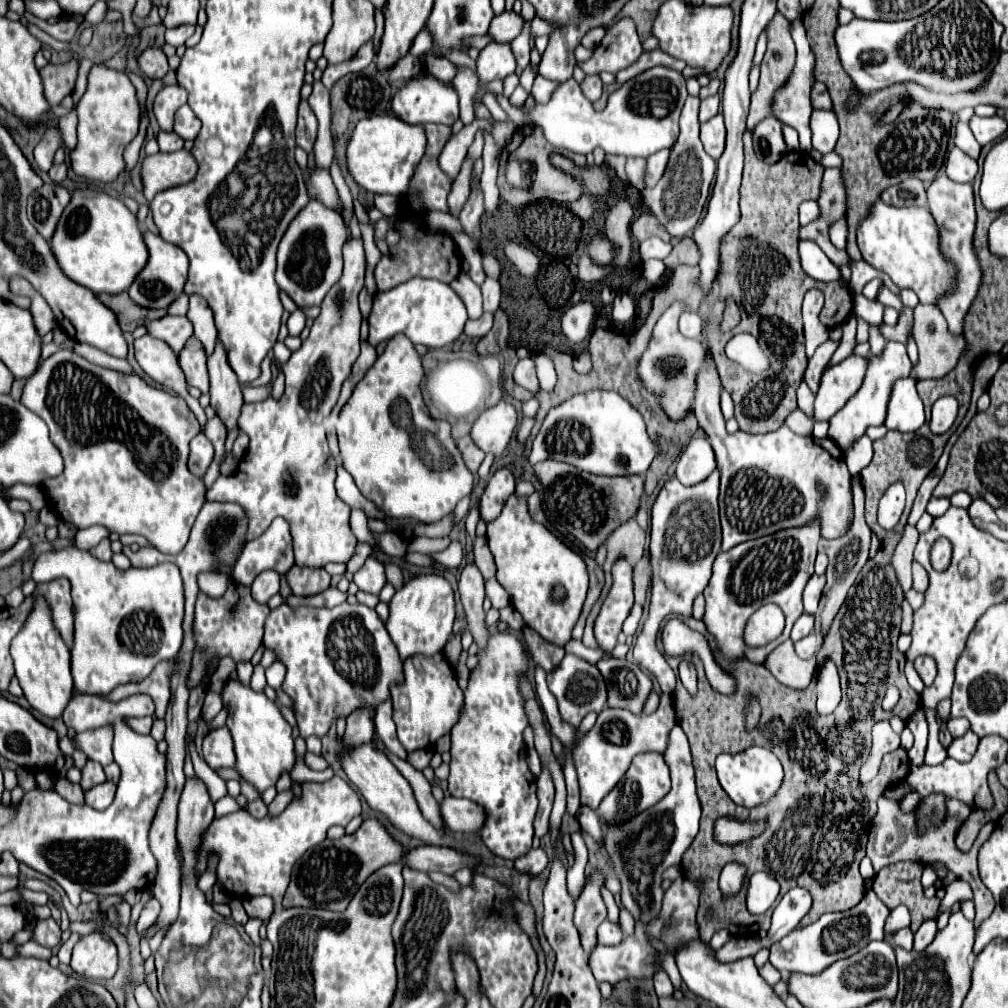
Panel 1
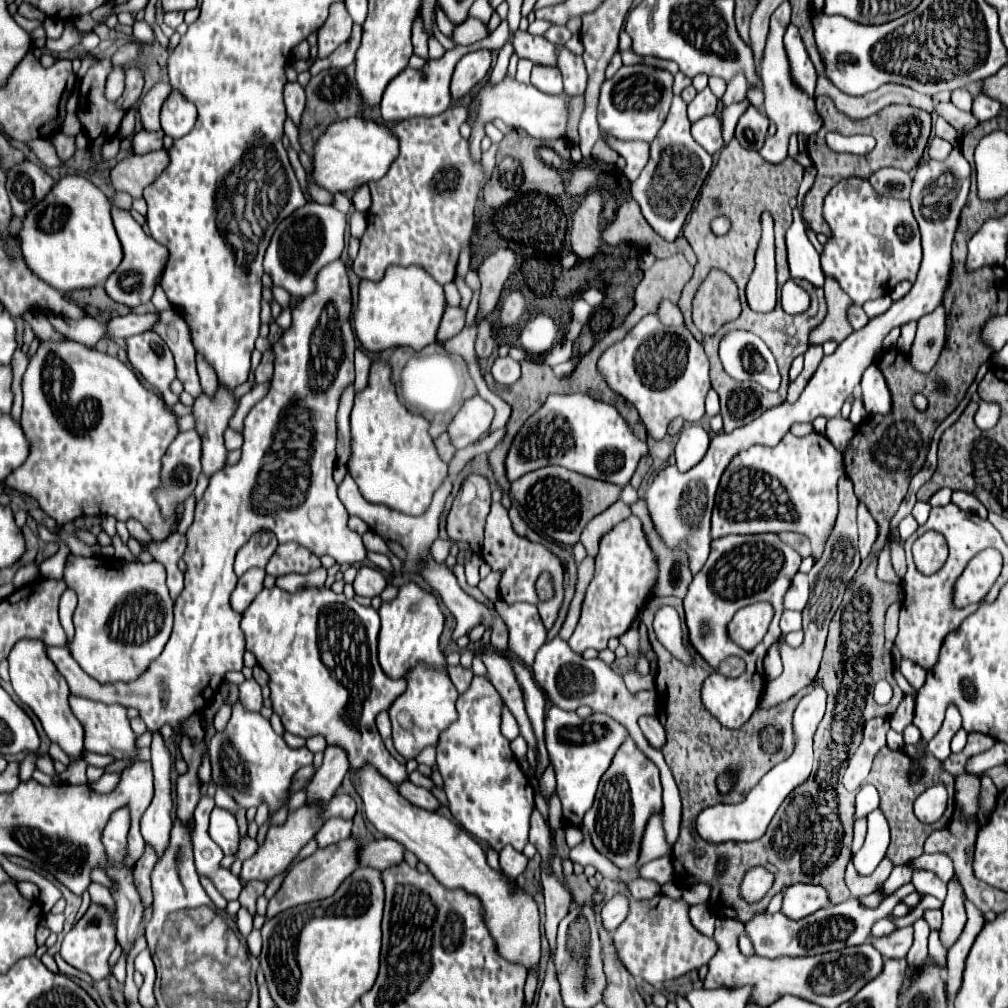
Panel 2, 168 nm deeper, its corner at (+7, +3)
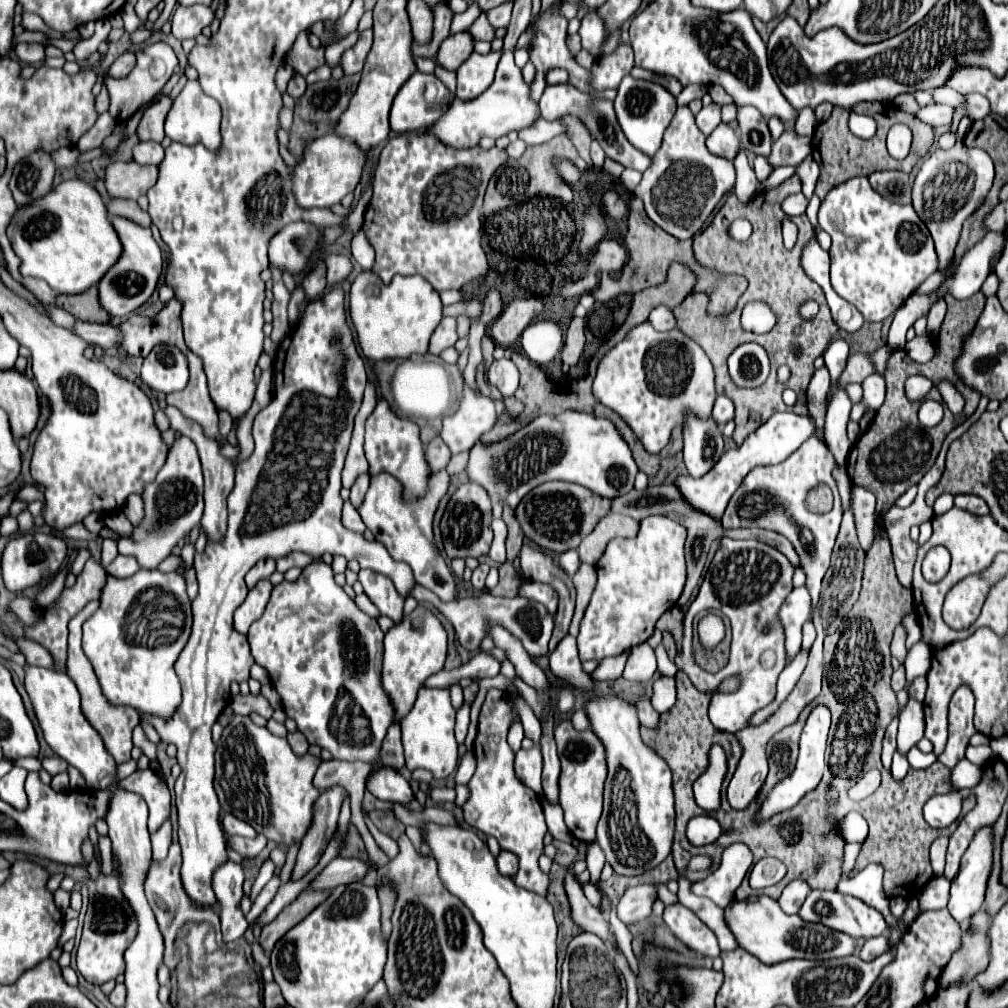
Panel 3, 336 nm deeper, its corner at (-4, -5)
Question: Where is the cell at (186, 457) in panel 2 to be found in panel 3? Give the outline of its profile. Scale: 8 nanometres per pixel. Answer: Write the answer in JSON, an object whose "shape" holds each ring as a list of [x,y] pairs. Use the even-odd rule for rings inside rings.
{"shape":[[[176,433],[176,442],[172,444],[166,464],[158,472],[156,480],[146,486],[144,490],[144,508],[146,516],[140,526],[134,528],[130,538],[120,538],[118,552],[124,556],[134,556],[140,564],[140,568],[156,568],[166,556],[170,556],[172,548],[180,544],[180,540],[186,538],[186,534],[200,524],[202,510],[204,510],[204,478],[202,478],[202,466],[198,458],[196,444]]]}

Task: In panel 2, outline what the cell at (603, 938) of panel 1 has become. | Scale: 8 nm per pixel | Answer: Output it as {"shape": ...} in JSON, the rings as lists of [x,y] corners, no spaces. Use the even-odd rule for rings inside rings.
{"shape":[[[615,894],[609,902],[605,902],[605,906],[601,910],[603,926],[609,932],[617,930],[617,926],[627,918],[627,914],[629,914],[629,898],[625,894]]]}

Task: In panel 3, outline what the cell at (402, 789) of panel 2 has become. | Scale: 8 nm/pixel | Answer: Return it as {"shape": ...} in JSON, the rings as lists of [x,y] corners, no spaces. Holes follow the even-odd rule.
{"shape":[[[376,770],[372,776],[366,780],[366,788],[380,800],[386,802],[400,802],[408,804],[414,800],[414,792],[410,784],[404,780],[404,776],[398,770]]]}

